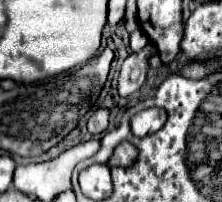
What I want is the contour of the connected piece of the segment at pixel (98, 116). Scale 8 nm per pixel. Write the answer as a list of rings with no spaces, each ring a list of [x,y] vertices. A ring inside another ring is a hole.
[[[107,108],[94,110],[92,116],[90,116],[90,120],[88,120],[88,132],[90,134],[102,134],[108,128],[109,117],[110,111]]]

